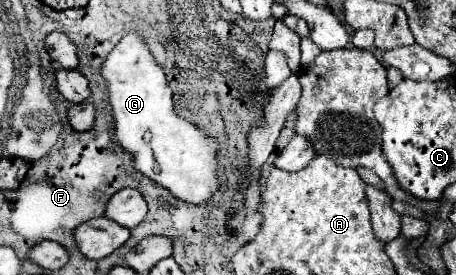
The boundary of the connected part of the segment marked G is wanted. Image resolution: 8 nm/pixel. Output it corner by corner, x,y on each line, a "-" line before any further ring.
126,34
116,48
108,54
104,60
100,74
108,88
108,100
112,106
112,118
114,118
114,140
128,152
134,160
134,170
150,178
152,182
164,186
174,198
180,198
190,204
202,204
206,202
216,190
218,190
218,178
216,178
216,140
204,134
198,126
192,122
180,118
174,112
174,100
172,90
168,86
164,70
158,66
154,56
150,56
146,42
138,34

